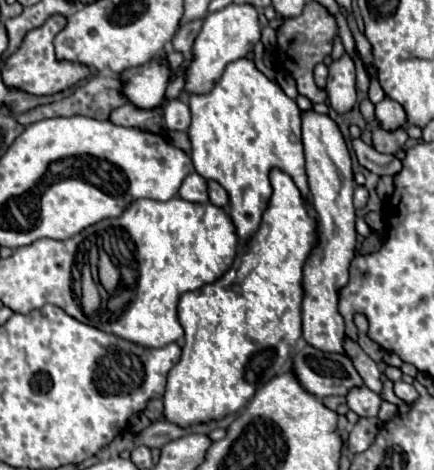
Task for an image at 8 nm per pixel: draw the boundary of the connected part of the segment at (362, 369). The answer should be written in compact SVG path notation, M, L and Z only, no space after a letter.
M350 336L344 338L344 354L354 362L358 374L364 378L364 384L380 396L382 394L382 382L380 382L380 370L378 370L376 362Z

